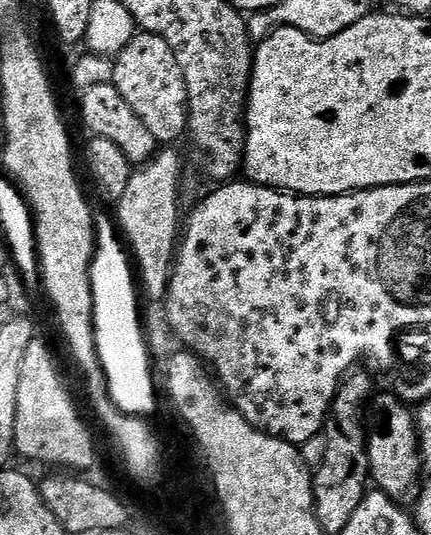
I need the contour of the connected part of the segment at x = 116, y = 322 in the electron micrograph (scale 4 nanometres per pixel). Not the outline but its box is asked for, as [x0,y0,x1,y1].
[91,221,155,417]

